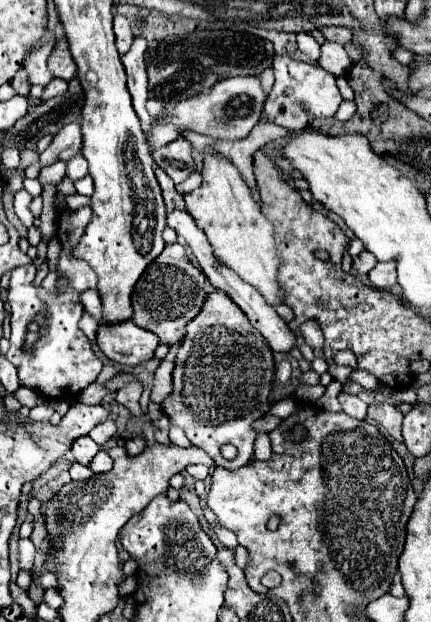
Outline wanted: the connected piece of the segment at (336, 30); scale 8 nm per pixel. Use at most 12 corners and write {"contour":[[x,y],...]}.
{"contour":[[322,27],[328,41],[346,45],[352,39],[348,27]]}

